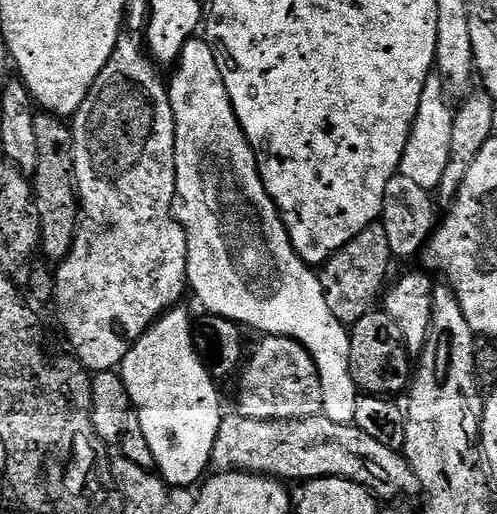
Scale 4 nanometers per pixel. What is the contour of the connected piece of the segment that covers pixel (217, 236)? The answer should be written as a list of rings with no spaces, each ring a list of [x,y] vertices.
[[[188,40],[174,65],[174,71],[172,84],[170,80],[167,85],[168,101],[174,110],[176,127],[174,215],[186,234],[187,287],[191,295],[193,292],[200,299],[205,313],[233,320],[248,330],[257,328],[264,336],[294,338],[294,342],[306,346],[314,358],[314,366],[318,366],[318,378],[322,382],[323,416],[339,424],[352,423],[358,389],[350,370],[349,329],[338,322],[330,306],[326,306],[326,294],[313,265],[306,263],[294,250],[284,219],[280,217],[276,203],[262,182],[256,152],[234,114],[226,82],[222,82],[222,70],[218,70],[218,62],[214,62],[214,50],[210,50],[207,40]]]

